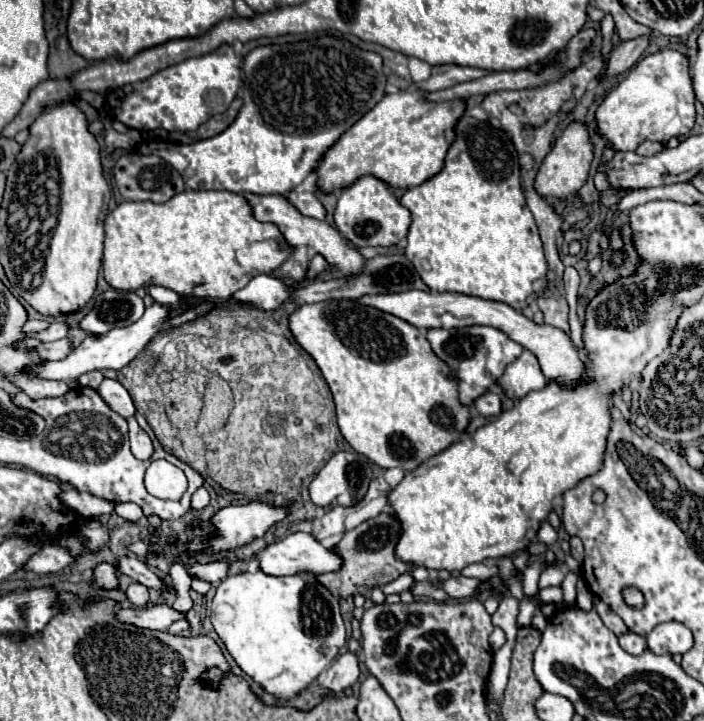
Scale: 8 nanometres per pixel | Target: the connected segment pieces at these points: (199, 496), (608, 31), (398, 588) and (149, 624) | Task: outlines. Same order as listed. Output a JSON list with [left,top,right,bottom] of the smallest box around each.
[[190,487,210,511],[600,15,614,53],[382,573,412,595],[116,605,184,631]]

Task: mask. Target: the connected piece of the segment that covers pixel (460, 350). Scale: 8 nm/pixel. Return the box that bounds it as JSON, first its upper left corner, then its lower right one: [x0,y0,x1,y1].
[426,325,524,405]

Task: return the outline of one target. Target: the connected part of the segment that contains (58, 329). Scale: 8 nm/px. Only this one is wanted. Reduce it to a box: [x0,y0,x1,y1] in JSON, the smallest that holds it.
[24,321,68,341]

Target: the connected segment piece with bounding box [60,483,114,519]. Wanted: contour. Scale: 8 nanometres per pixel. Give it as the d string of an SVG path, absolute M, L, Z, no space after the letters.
M62 483L62 495L60 495L62 503L70 509L74 509L76 513L80 513L82 517L98 517L104 513L112 513L114 511L114 503L94 497L92 493L82 493L70 485Z

